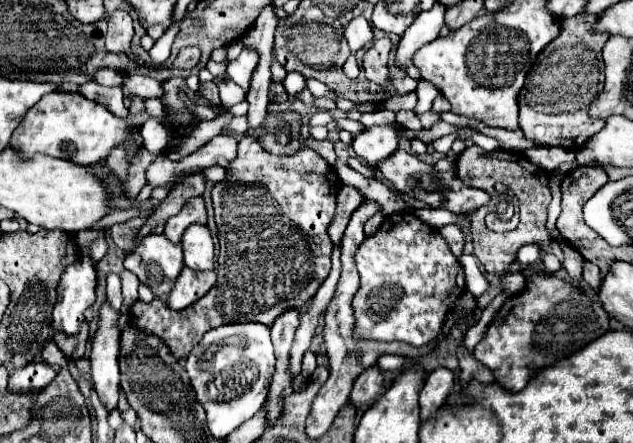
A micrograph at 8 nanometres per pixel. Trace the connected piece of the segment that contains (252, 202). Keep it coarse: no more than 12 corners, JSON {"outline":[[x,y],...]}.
{"outline":[[239,141],[211,189],[217,283],[131,307],[181,359],[301,309],[331,269],[341,179]]}

